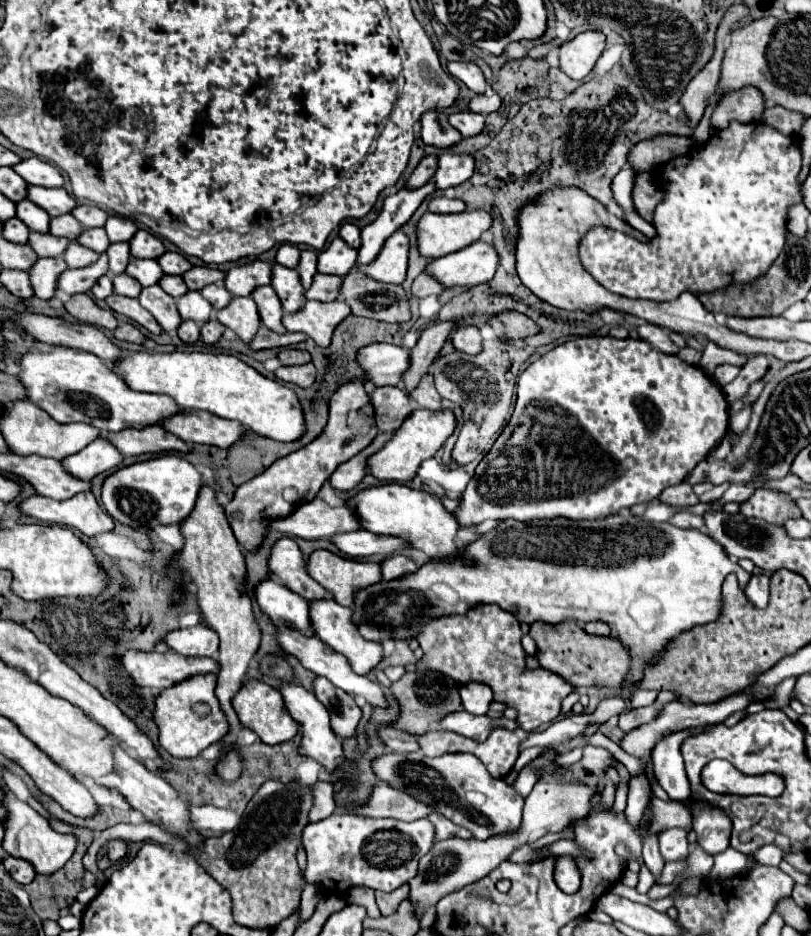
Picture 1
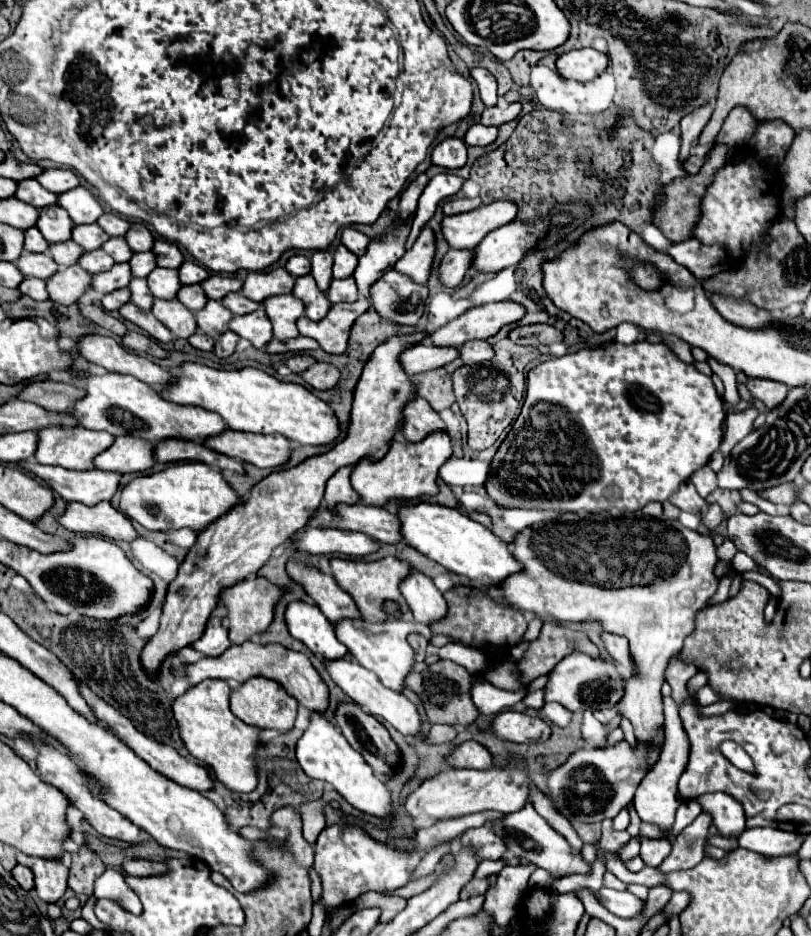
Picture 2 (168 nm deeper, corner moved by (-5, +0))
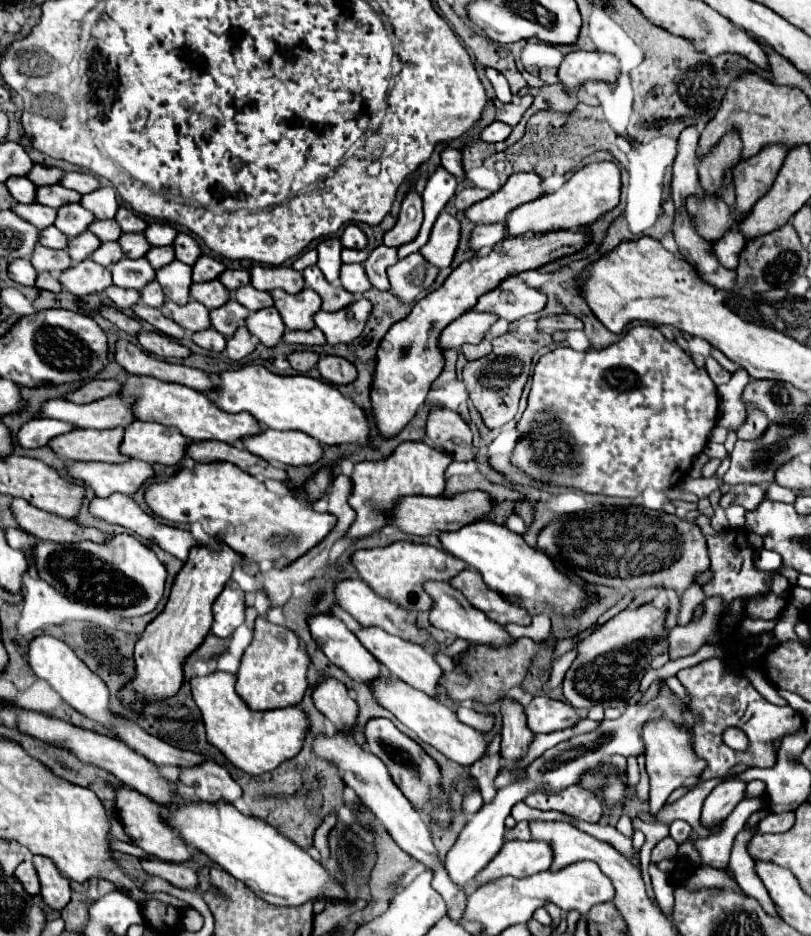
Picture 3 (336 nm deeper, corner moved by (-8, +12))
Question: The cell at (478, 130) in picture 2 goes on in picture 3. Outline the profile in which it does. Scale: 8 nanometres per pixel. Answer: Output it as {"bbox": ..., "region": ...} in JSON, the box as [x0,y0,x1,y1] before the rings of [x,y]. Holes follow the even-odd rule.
{"bbox":[481,120,511,142],"region":[[[495,120],[487,128],[483,128],[481,140],[485,140],[485,142],[501,142],[501,140],[505,140],[509,136],[509,132],[511,132],[511,126],[501,124],[499,120]]]}

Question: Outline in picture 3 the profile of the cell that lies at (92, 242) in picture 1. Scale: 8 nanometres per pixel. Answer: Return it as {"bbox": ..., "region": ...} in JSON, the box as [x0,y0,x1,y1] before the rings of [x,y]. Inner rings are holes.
{"bbox":[117,232,151,258],"region":[[[123,232],[117,242],[119,242],[119,246],[121,246],[121,250],[123,250],[123,254],[127,258],[143,258],[145,252],[151,246],[145,240],[145,236],[143,234],[137,234],[137,232]]]}

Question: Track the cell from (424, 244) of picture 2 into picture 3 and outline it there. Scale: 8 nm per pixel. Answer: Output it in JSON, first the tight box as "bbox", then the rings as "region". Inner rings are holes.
{"bbox":[419,212,459,270],"region":[[[441,212],[433,224],[429,242],[419,252],[421,256],[425,256],[425,260],[429,260],[433,266],[441,270],[451,264],[457,244],[459,244],[459,222],[451,214]]]}

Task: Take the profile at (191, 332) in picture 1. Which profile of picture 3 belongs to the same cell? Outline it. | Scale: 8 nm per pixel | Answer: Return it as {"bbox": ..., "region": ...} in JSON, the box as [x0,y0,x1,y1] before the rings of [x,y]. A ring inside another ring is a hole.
{"bbox":[193,328,225,352],"region":[[[207,328],[207,330],[201,330],[201,332],[195,332],[193,336],[193,342],[201,348],[207,348],[207,350],[215,350],[215,352],[221,352],[225,348],[225,338],[213,330],[213,328]]]}

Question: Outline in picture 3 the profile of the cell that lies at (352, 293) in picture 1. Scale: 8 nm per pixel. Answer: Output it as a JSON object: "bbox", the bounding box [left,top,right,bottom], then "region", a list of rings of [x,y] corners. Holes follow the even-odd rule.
{"bbox":[389,254,437,302],"region":[[[411,254],[407,258],[401,258],[397,264],[389,266],[389,282],[391,292],[401,298],[401,302],[413,302],[423,290],[427,290],[435,278],[437,268],[431,266],[427,260],[423,260],[421,254]]]}

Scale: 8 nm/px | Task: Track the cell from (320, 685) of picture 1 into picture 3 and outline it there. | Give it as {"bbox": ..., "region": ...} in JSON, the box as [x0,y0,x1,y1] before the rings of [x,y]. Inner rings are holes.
{"bbox":[365,718,451,826],"region":[[[371,718],[365,724],[365,748],[369,752],[373,752],[389,768],[391,778],[401,788],[401,792],[405,796],[409,796],[409,800],[415,804],[415,808],[419,808],[425,816],[437,820],[441,826],[449,826],[451,812],[449,812],[449,806],[445,804],[447,796],[439,790],[439,768],[437,768],[435,760],[429,758],[415,740],[411,740],[409,736],[399,732],[391,720]]]}

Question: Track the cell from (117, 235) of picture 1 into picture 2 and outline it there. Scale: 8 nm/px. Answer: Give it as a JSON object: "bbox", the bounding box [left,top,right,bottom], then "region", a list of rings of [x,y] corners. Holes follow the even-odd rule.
{"bbox":[126,224,154,252],"region":[[[132,224],[130,232],[126,234],[126,242],[134,252],[148,252],[154,246],[154,236],[144,224]]]}

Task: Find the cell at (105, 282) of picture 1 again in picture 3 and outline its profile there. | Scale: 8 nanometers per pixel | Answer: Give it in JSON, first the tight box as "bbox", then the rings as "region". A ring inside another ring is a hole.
{"bbox":[105,286,139,310],"region":[[[109,286],[109,288],[105,290],[105,294],[113,300],[113,304],[115,304],[119,310],[131,308],[133,304],[139,302],[139,292],[133,290],[133,288],[117,288],[117,286]]]}

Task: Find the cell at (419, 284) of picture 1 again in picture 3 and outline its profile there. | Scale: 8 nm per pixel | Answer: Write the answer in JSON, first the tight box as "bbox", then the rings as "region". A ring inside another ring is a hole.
{"bbox":[471,222,505,250],"region":[[[499,222],[499,224],[487,224],[487,226],[477,226],[473,228],[473,234],[471,234],[471,250],[479,250],[483,246],[489,246],[493,248],[499,240],[505,238],[505,226]]]}

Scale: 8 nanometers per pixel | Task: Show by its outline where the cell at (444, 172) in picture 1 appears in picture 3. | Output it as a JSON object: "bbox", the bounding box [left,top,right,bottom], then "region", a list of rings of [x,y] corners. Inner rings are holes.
{"bbox":[399,166,457,258],"region":[[[439,166],[433,176],[427,180],[427,186],[423,190],[423,210],[425,210],[425,220],[421,224],[421,232],[409,242],[409,244],[403,244],[399,248],[399,258],[405,258],[413,252],[417,252],[427,240],[429,240],[429,234],[431,234],[431,226],[433,222],[437,220],[437,216],[441,214],[443,206],[451,200],[451,196],[455,194],[457,190],[457,178],[455,176],[449,176],[449,172],[445,172],[443,166]]]}

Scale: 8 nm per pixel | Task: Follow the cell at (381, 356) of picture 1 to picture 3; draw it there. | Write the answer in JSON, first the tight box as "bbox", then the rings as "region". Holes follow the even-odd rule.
{"bbox":[439,312,497,348],"region":[[[467,312],[453,320],[449,326],[443,328],[439,336],[439,348],[461,348],[465,342],[469,344],[479,344],[489,330],[491,324],[497,322],[497,316],[493,314],[477,314],[477,312]]]}

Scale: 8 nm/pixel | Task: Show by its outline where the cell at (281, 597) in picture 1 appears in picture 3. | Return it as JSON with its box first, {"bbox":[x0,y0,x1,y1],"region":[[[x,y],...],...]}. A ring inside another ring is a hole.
{"bbox":[307,614,381,684],"region":[[[311,614],[307,618],[307,624],[309,624],[309,630],[311,630],[311,636],[313,640],[317,642],[317,646],[325,652],[325,656],[337,664],[339,668],[343,668],[353,680],[361,680],[365,684],[369,684],[371,680],[375,680],[379,674],[381,674],[381,664],[373,658],[373,654],[369,654],[369,650],[357,640],[357,636],[353,632],[347,630],[345,622],[339,620],[337,616],[333,614]]]}

